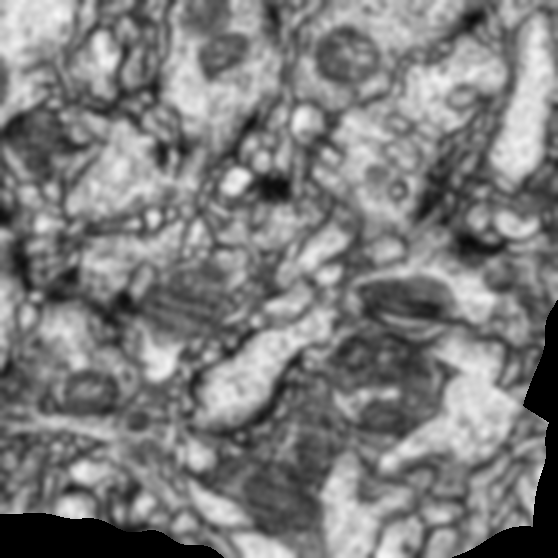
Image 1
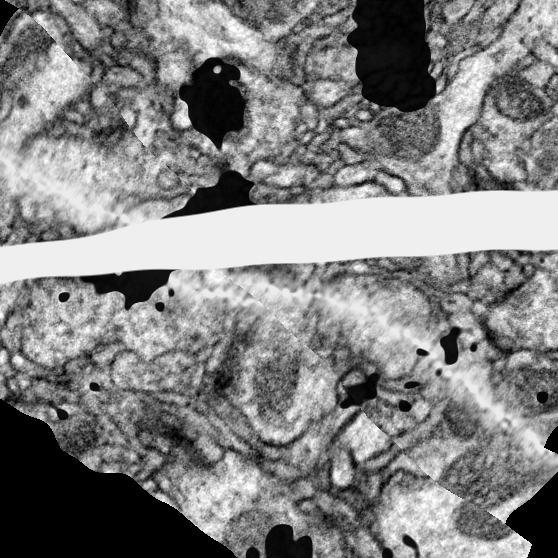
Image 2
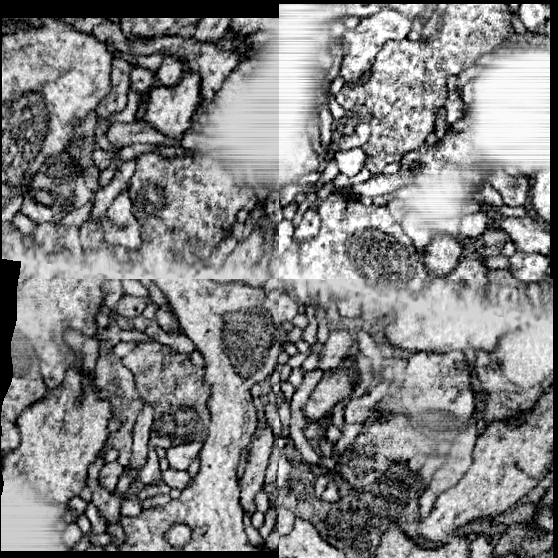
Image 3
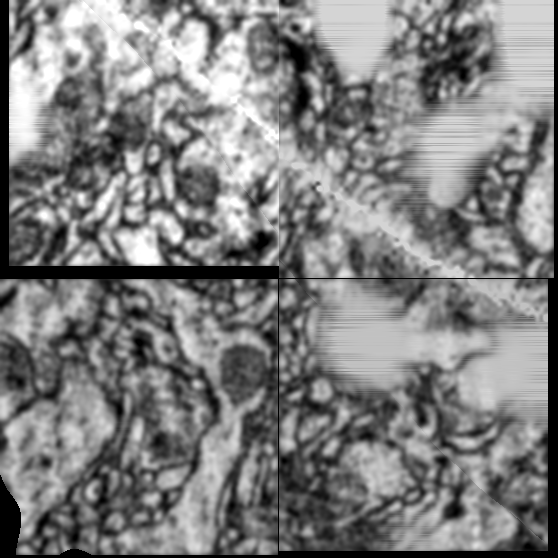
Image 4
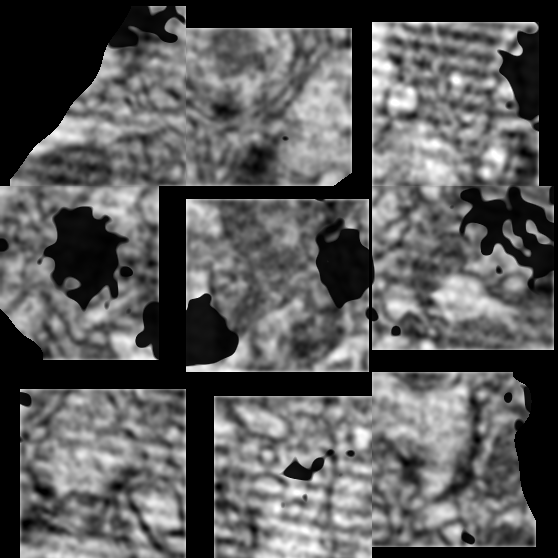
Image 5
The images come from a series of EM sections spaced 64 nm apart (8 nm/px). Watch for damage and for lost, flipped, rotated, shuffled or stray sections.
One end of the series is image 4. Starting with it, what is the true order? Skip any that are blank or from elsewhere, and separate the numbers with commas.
4, 3, 2, 5, 1

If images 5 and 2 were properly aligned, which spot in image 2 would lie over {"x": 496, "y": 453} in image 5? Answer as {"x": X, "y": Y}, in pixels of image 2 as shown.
{"x": 535, "y": 372}

